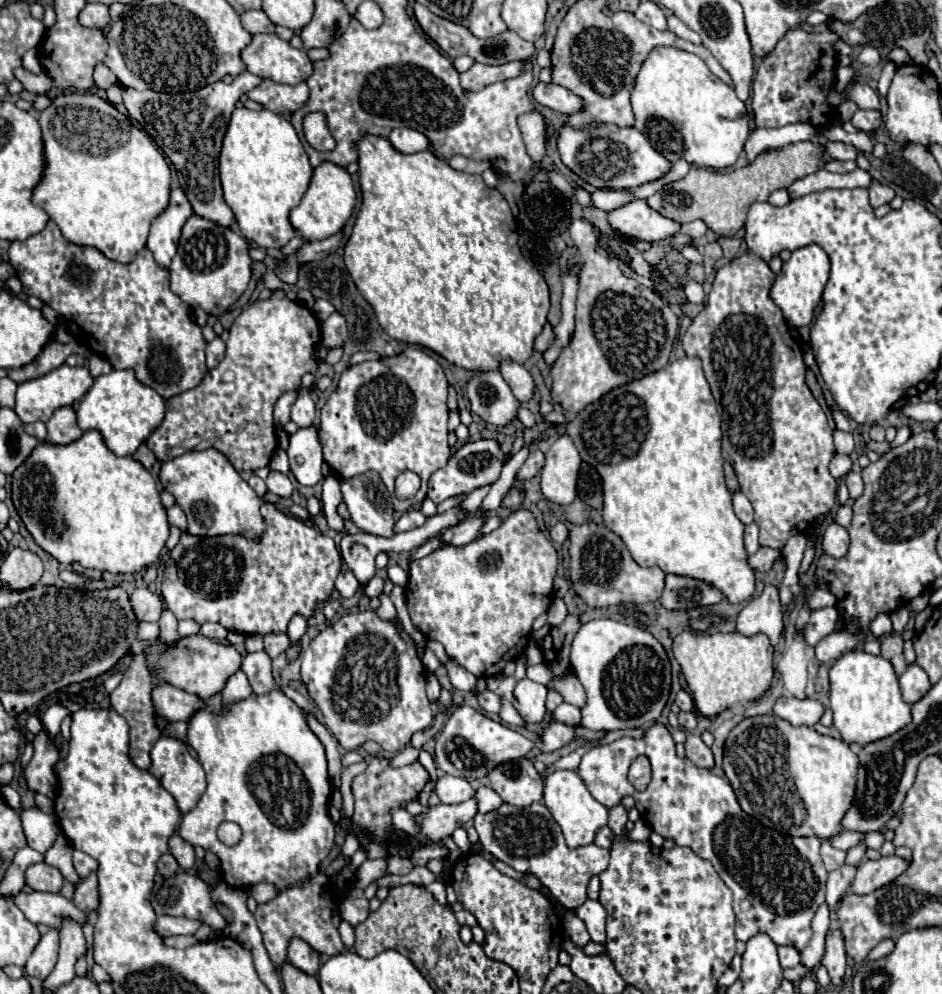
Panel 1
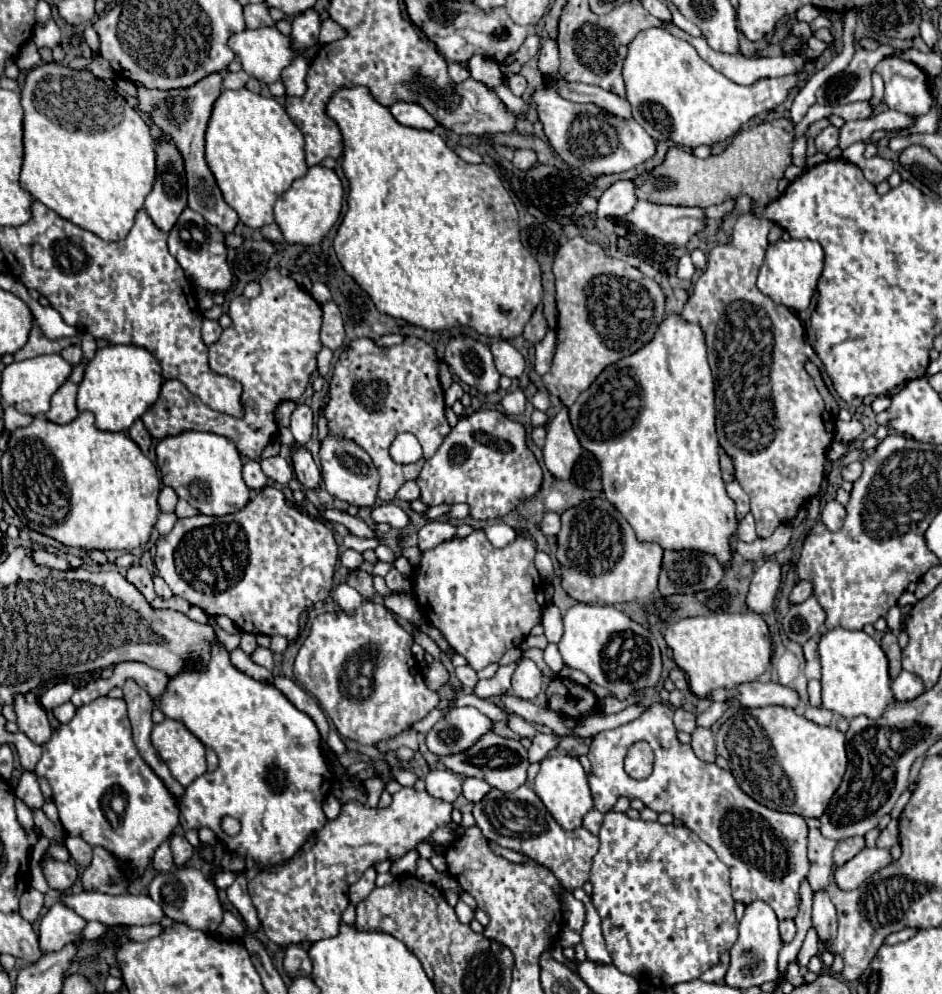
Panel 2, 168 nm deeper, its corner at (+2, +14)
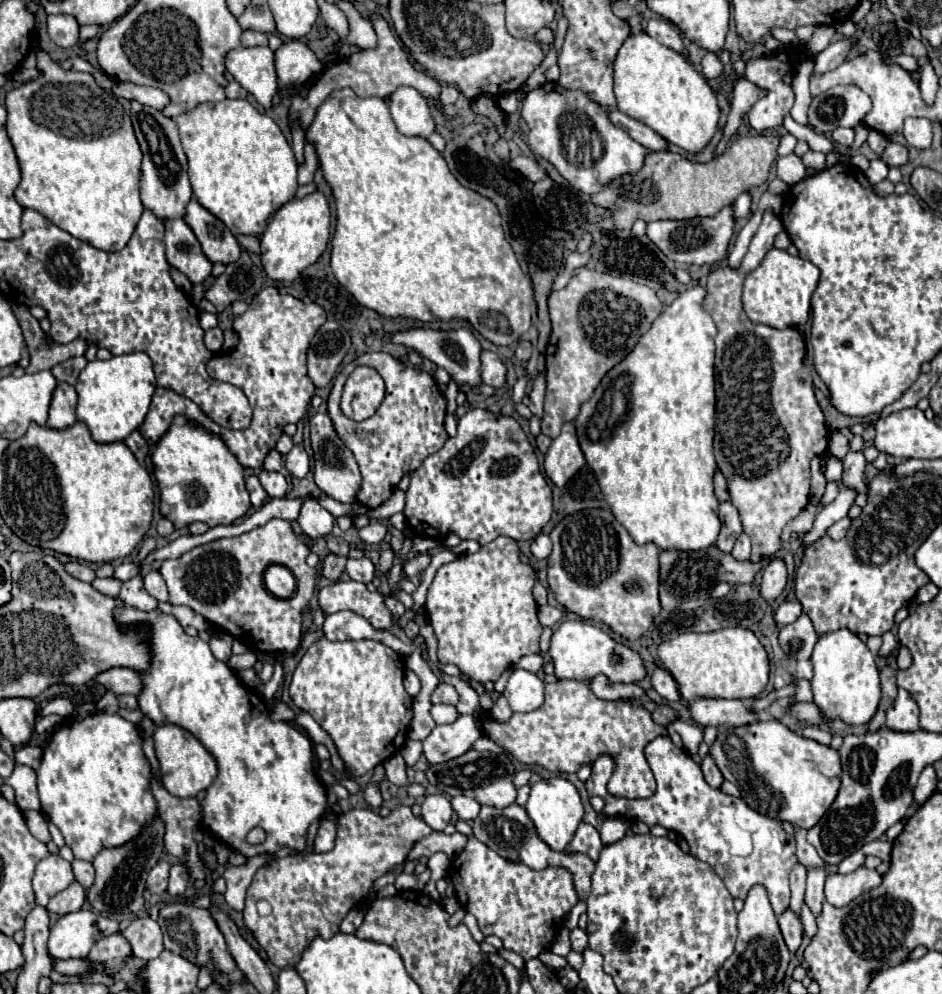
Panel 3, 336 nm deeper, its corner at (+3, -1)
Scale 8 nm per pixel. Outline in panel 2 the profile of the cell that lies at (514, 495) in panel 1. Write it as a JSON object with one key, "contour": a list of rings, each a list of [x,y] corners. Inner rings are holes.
{"contour":[[[476,411],[460,417],[458,425],[444,439],[418,475],[418,487],[426,505],[468,503],[472,519],[504,517],[520,501],[530,499],[542,483],[542,469],[526,447],[524,427],[498,411]]]}

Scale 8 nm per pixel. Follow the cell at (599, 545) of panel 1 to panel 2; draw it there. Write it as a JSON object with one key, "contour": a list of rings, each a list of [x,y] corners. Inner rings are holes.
{"contour":[[[596,497],[562,513],[556,557],[562,569],[562,587],[572,599],[614,605],[644,599],[656,591],[662,547],[640,543],[628,521],[606,499]]]}

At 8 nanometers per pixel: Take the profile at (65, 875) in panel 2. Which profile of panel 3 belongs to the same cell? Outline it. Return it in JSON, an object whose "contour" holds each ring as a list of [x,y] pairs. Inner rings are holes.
{"contour":[[[73,882],[67,890],[59,892],[57,896],[53,896],[47,904],[47,910],[53,912],[53,914],[69,914],[69,912],[77,912],[81,910],[85,902],[85,888],[79,884],[79,882]]]}

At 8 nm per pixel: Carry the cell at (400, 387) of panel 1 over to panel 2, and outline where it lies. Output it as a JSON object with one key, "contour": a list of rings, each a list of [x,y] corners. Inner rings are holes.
{"contour":[[[406,337],[394,347],[372,347],[358,351],[346,347],[334,367],[330,381],[330,401],[324,407],[324,417],[330,435],[342,435],[362,447],[380,471],[378,497],[386,503],[396,499],[398,489],[420,475],[424,461],[410,465],[396,463],[390,457],[390,445],[398,433],[412,433],[418,437],[424,459],[430,459],[450,433],[444,415],[444,391],[438,381],[438,357],[434,347],[418,337]]]}

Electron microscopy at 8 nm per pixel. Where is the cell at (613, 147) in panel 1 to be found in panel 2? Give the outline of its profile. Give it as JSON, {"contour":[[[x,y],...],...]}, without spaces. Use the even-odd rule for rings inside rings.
{"contour":[[[548,83],[534,93],[534,101],[538,105],[538,119],[544,125],[544,133],[554,151],[568,165],[590,177],[628,171],[652,159],[656,153],[656,141],[634,119],[616,117],[612,113],[600,111],[590,103],[582,105],[566,101]]]}

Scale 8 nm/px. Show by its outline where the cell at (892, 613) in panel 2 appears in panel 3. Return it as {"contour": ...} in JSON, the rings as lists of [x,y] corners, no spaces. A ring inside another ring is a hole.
{"contour":[[[885,632],[885,634],[883,634],[883,644],[881,644],[881,648],[879,648],[879,656],[881,656],[881,658],[887,658],[889,654],[893,654],[893,652],[897,650],[897,646],[899,646],[899,642],[895,640],[895,636],[893,636],[891,632]]]}

